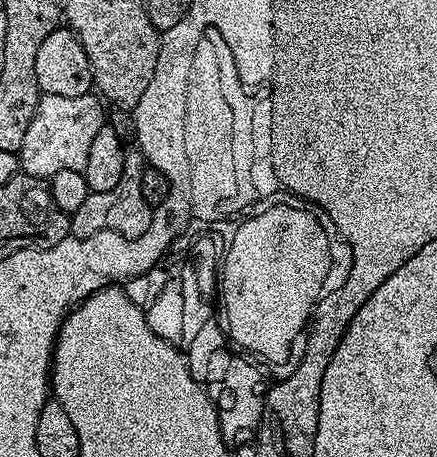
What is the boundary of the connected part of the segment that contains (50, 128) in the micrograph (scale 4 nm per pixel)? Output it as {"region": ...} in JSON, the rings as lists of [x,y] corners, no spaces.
{"region":[[[94,92],[76,97],[42,94],[33,123],[29,123],[29,131],[25,131],[25,143],[21,143],[17,154],[20,170],[40,179],[50,179],[57,171],[82,173],[85,163],[89,163],[93,138],[105,123],[102,104],[104,102]]]}

